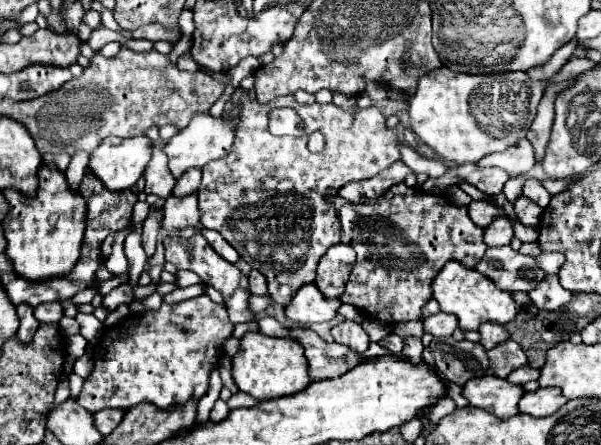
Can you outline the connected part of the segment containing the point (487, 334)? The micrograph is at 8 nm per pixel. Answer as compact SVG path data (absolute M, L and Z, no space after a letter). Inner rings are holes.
M485 322L485 324L479 328L479 334L481 334L479 344L481 344L485 350L491 350L493 346L509 340L509 332L507 332L505 326L501 326L501 324Z

